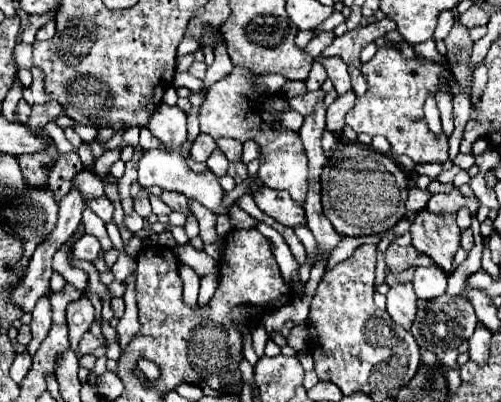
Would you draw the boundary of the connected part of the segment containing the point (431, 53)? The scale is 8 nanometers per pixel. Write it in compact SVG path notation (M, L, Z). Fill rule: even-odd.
M434 39L424 41L424 43L420 43L420 45L414 45L414 51L420 53L420 55L424 55L428 61L436 61L436 63L440 63L440 65L446 65L446 57L438 53Z

